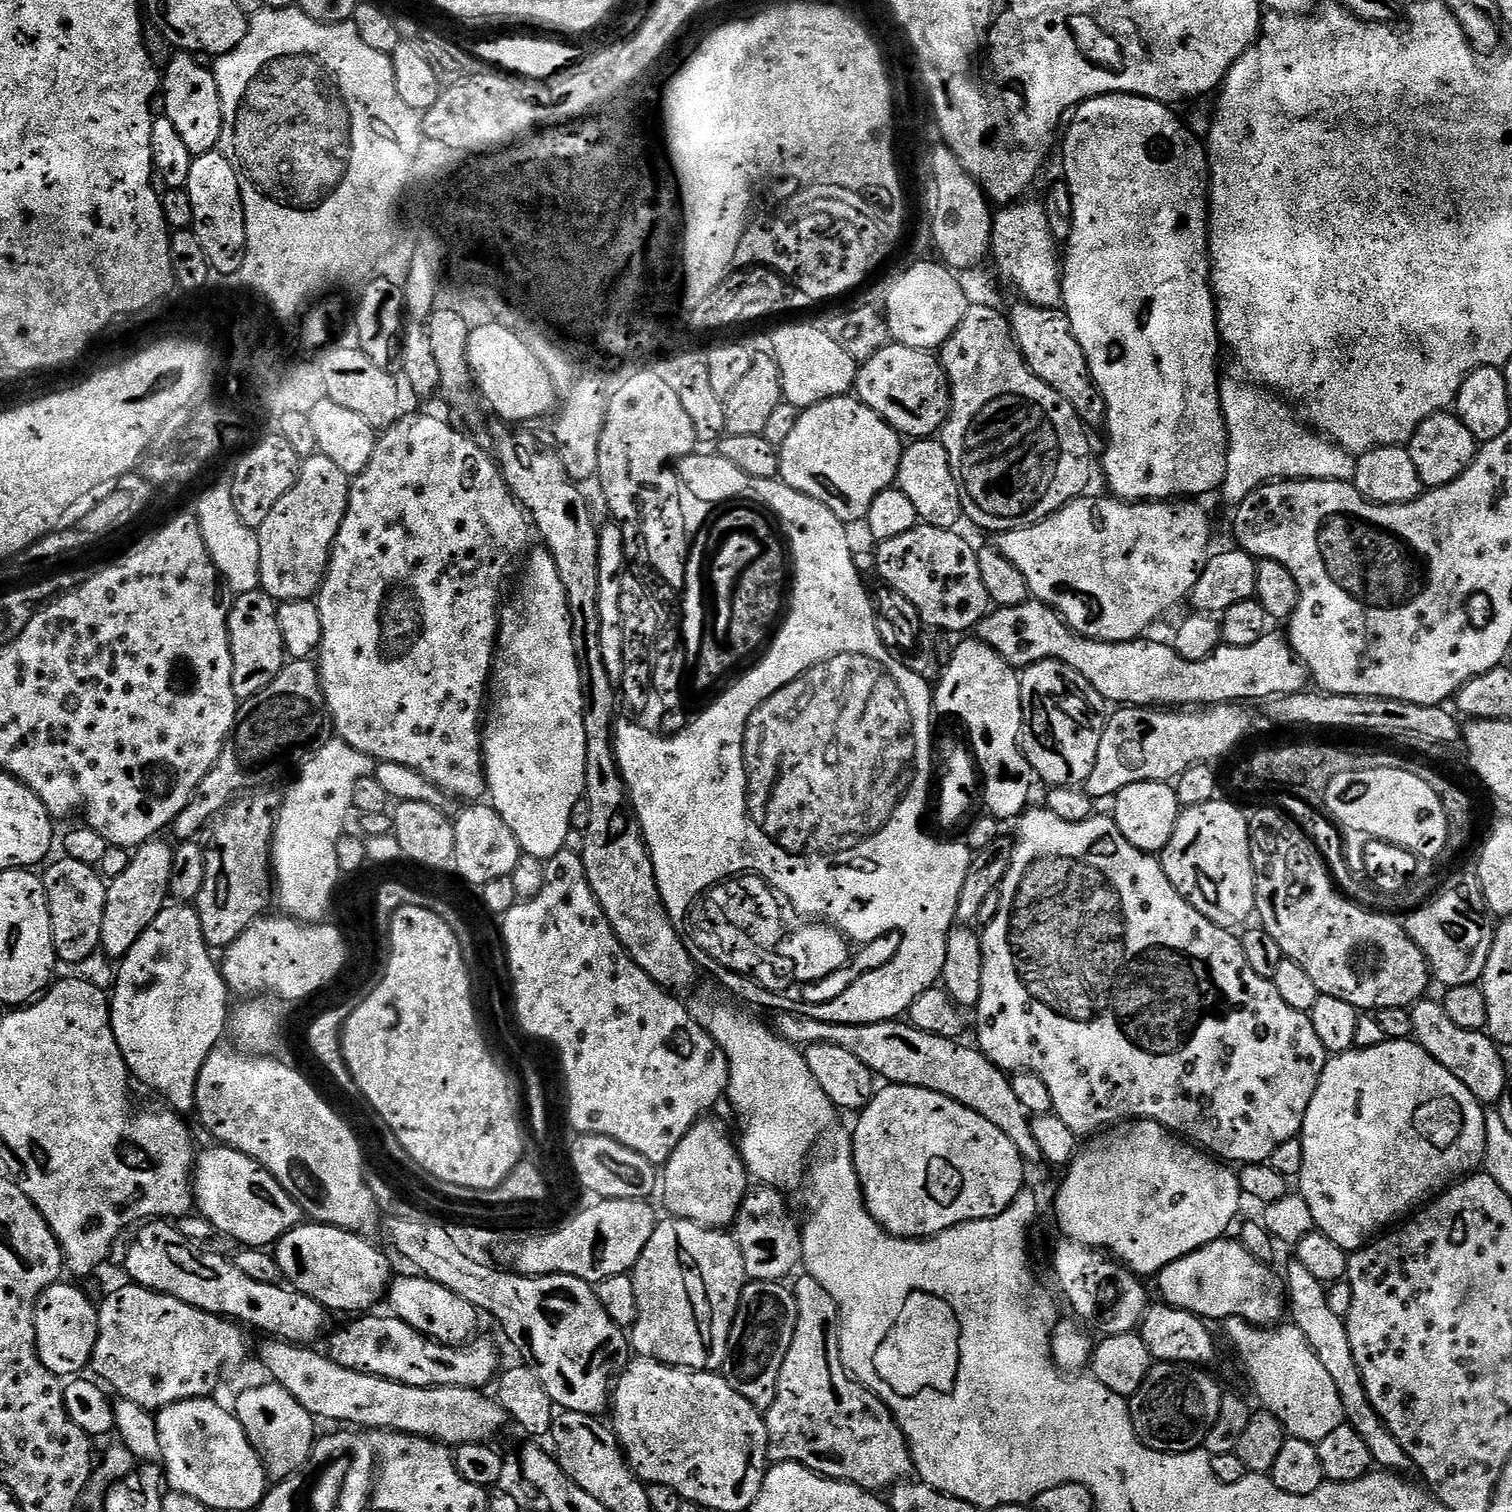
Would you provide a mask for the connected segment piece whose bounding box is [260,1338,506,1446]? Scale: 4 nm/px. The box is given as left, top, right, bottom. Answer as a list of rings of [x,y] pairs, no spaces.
[[[268,1338],[263,1341],[265,1344],[260,1348],[260,1364],[269,1372],[271,1379],[275,1383],[282,1385],[290,1394],[294,1394],[294,1398],[302,1406],[306,1406],[306,1410],[313,1418],[324,1420],[345,1420],[345,1425],[355,1426],[360,1428],[376,1428],[375,1430],[383,1430],[386,1432],[405,1432],[411,1436],[425,1436],[428,1440],[438,1440],[441,1444],[449,1446],[459,1446],[462,1444],[482,1444],[491,1441],[491,1436],[496,1436],[503,1430],[506,1425],[506,1417],[504,1409],[496,1403],[491,1395],[483,1396],[485,1393],[479,1388],[459,1388],[458,1386],[446,1386],[445,1388],[419,1388],[418,1386],[410,1386],[409,1384],[399,1384],[393,1380],[387,1380],[381,1376],[371,1376],[365,1372],[355,1372],[354,1370],[346,1370],[346,1366],[338,1366],[338,1362],[334,1362],[323,1351],[315,1352],[315,1347],[305,1346],[303,1344],[290,1344],[286,1340],[277,1340],[275,1338]]]

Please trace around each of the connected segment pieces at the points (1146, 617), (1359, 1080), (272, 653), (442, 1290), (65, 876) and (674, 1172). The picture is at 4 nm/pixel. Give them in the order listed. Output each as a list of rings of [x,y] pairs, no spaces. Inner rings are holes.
[[[1085,494],[1064,504],[1057,512],[1040,520],[1037,524],[1031,524],[1025,528],[1015,528],[1009,532],[999,533],[995,537],[994,547],[1026,578],[1028,591],[1035,599],[1041,600],[1046,606],[1055,610],[1065,622],[1067,622],[1078,634],[1088,636],[1092,640],[1105,640],[1106,642],[1126,642],[1127,640],[1139,640],[1145,635],[1144,632],[1163,612],[1168,612],[1179,600],[1184,601],[1189,597],[1192,587],[1200,577],[1200,569],[1204,567],[1209,555],[1208,543],[1212,540],[1212,528],[1208,525],[1208,516],[1199,508],[1199,503],[1188,498],[1173,498],[1171,500],[1153,500],[1151,502],[1129,502],[1117,500],[1111,495],[1104,494],[1099,500],[1096,496]]]
[[[1385,1039],[1383,1044],[1373,1048],[1356,1048],[1351,1052],[1333,1055],[1324,1065],[1320,1081],[1314,1090],[1314,1098],[1310,1098],[1310,1106],[1304,1115],[1304,1124],[1300,1128],[1298,1137],[1302,1146],[1302,1170],[1298,1177],[1298,1183],[1300,1183],[1298,1192],[1304,1197],[1310,1208],[1315,1231],[1330,1238],[1330,1242],[1337,1244],[1344,1252],[1349,1254],[1357,1252],[1381,1230],[1387,1229],[1393,1222],[1399,1221],[1405,1215],[1403,1212],[1411,1204],[1419,1205],[1443,1192],[1453,1182],[1475,1173],[1483,1165],[1484,1151],[1486,1150],[1485,1109],[1485,1105],[1476,1100],[1474,1094],[1470,1094],[1470,1090],[1466,1090],[1466,1086],[1462,1086],[1462,1082],[1458,1082],[1458,1078],[1454,1078],[1454,1074],[1450,1074],[1450,1070],[1446,1070],[1434,1058],[1430,1058],[1430,1054],[1426,1054],[1424,1047],[1416,1043],[1415,1039]]]
[[[263,590],[241,592],[228,610],[228,641],[232,659],[232,685],[237,701],[249,700],[278,678],[286,663],[282,630],[278,630],[278,604]]]
[[[397,1275],[389,1283],[386,1293],[387,1311],[396,1319],[406,1322],[406,1326],[421,1332],[424,1336],[429,1336],[439,1344],[467,1345],[477,1335],[478,1309],[470,1302],[466,1302],[466,1298],[458,1298],[454,1290],[446,1290],[446,1286],[438,1286],[438,1282],[428,1280],[425,1276],[411,1275]]]
[[[61,855],[59,859],[53,859],[43,869],[45,872],[42,872],[50,910],[50,930],[57,961],[77,964],[100,948],[102,914],[106,914],[108,884],[93,865],[78,862],[78,858],[66,855]]]
[[[712,1118],[698,1120],[678,1142],[662,1168],[662,1192],[664,1188],[664,1204],[675,1219],[724,1230],[735,1225],[738,1210],[750,1191],[750,1177],[725,1124]]]

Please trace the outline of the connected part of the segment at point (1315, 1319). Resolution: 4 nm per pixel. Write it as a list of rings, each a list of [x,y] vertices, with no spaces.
[[[1289,1259],[1290,1262],[1282,1271],[1283,1279],[1286,1281],[1286,1308],[1290,1313],[1291,1323],[1302,1330],[1306,1342],[1310,1342],[1310,1350],[1318,1354],[1318,1362],[1330,1373],[1330,1379],[1338,1390],[1338,1398],[1342,1400],[1344,1418],[1357,1434],[1366,1442],[1366,1450],[1370,1450],[1372,1463],[1377,1469],[1393,1473],[1401,1478],[1413,1475],[1412,1459],[1398,1446],[1394,1434],[1382,1422],[1382,1418],[1374,1410],[1374,1406],[1364,1393],[1364,1386],[1360,1383],[1360,1372],[1356,1369],[1354,1354],[1350,1350],[1350,1338],[1348,1337],[1348,1325],[1345,1317],[1336,1316],[1334,1310],[1330,1310],[1328,1301],[1328,1288],[1321,1284],[1306,1266],[1298,1259]]]

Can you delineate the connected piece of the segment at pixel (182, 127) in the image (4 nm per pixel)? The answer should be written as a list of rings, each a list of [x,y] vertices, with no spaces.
[[[180,50],[168,61],[162,72],[162,112],[170,118],[170,122],[174,122],[182,142],[186,142],[186,150],[190,150],[193,156],[200,156],[203,152],[213,151],[219,145],[222,132],[222,102],[212,68],[203,68],[196,60],[199,59],[195,55]]]

